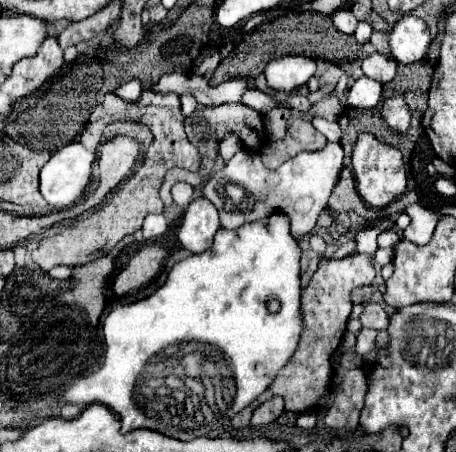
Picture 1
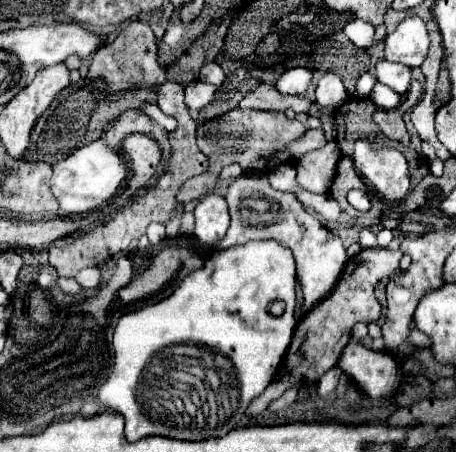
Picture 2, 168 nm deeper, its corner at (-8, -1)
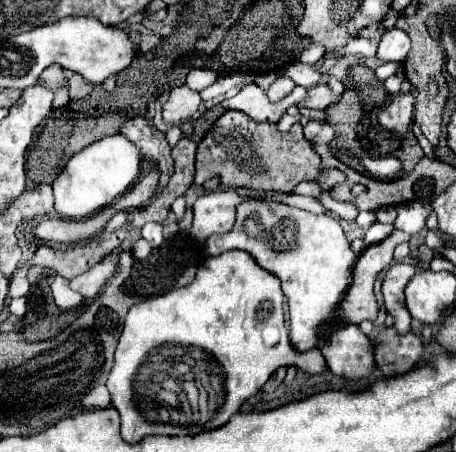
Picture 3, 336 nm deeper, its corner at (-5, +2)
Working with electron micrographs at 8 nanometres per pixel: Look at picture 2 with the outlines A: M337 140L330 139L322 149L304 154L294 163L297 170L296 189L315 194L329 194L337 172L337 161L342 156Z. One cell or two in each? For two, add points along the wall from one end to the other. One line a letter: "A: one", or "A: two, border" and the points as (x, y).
A: one

